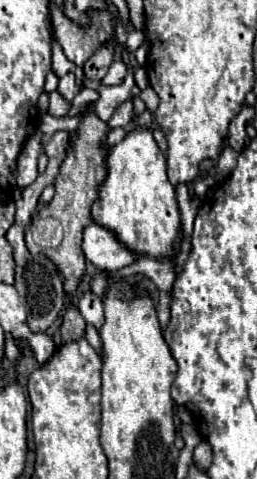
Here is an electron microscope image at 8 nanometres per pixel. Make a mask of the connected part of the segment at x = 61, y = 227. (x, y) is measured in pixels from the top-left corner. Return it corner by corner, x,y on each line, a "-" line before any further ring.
88,112
82,124
76,128
76,138
72,140
72,148
66,160
60,166
60,174
56,178
56,194
50,204
40,208
38,216
32,220
30,228
26,230
26,248
32,254
44,254
56,264
56,270
64,278
64,292
72,296
86,274
86,258
82,252
82,232
88,224
92,224
90,208
96,202
98,188
104,182
108,170
104,168
104,156
108,156
110,146
106,136
110,126
102,122
96,114

